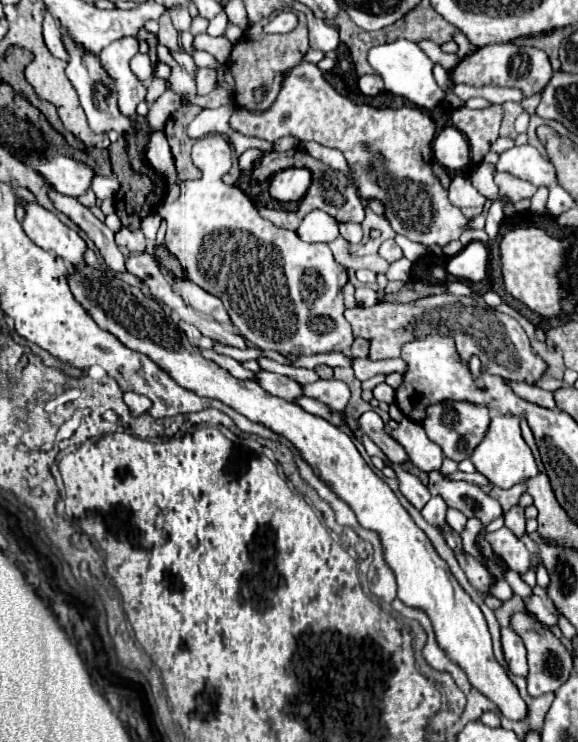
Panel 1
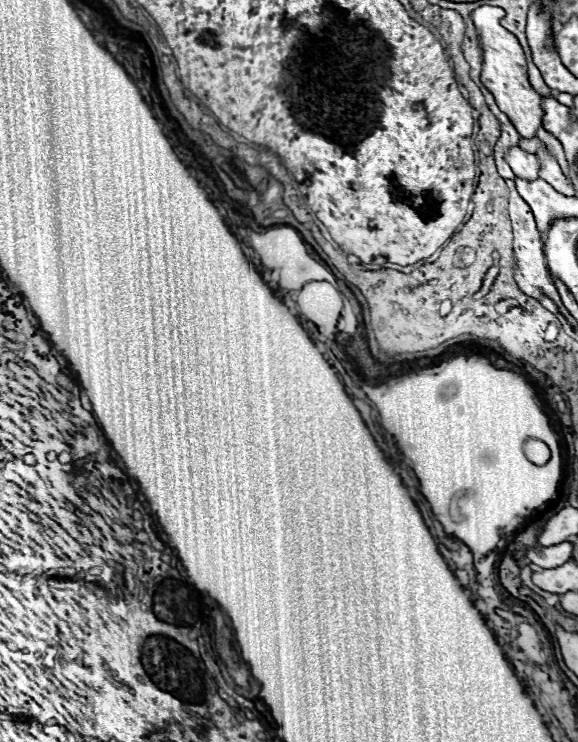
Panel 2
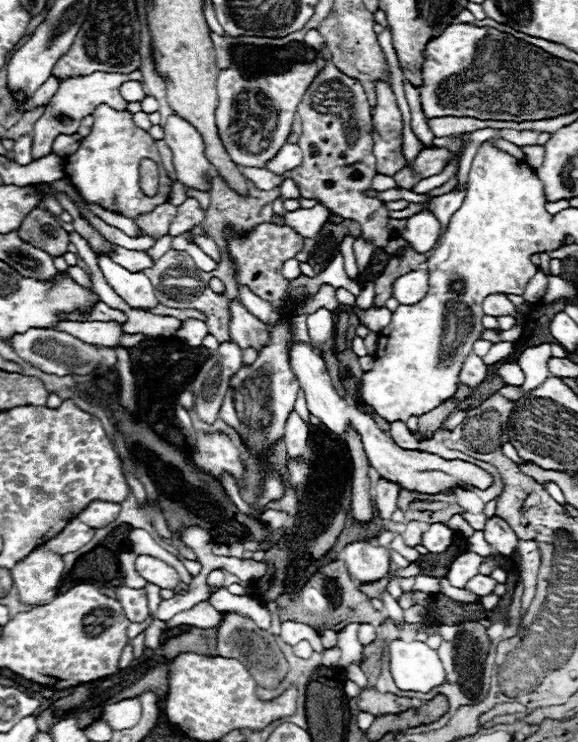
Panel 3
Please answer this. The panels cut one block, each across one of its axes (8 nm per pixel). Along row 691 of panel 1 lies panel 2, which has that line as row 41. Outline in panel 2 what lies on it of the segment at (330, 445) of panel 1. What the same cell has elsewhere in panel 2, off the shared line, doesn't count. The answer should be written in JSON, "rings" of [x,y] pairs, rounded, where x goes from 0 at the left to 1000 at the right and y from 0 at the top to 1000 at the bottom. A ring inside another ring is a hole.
{"rings":[[[830,8],[813,19],[813,24],[827,40],[827,57],[834,65],[834,100],[830,100],[834,113],[858,132],[862,146],[882,159],[896,181],[903,186],[920,186],[927,181],[927,173],[938,170],[938,146],[934,146],[938,129],[920,121],[910,105],[910,78],[893,49],[865,35],[872,13],[858,8]]]}

